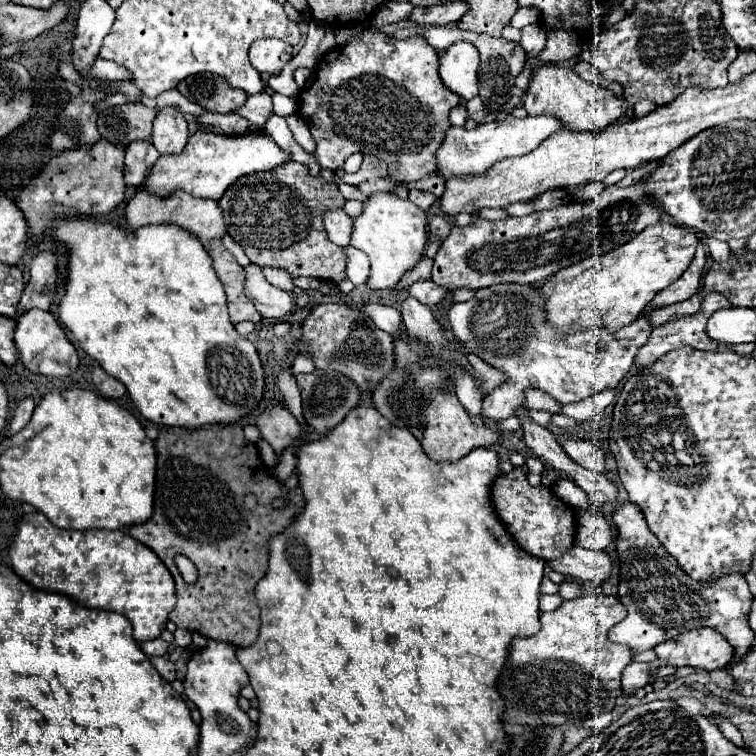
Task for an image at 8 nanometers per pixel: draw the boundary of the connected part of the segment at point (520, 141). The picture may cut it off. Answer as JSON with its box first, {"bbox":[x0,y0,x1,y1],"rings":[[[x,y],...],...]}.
{"bbox":[438,114,566,178],"rings":[[[508,114],[502,122],[486,122],[478,124],[474,130],[466,128],[456,128],[450,126],[446,132],[446,138],[438,150],[438,172],[444,178],[450,176],[470,176],[470,174],[482,174],[486,172],[492,164],[506,156],[522,156],[534,150],[542,140],[546,140],[550,134],[564,130],[566,126],[562,120],[548,116],[548,114],[538,114],[538,116],[526,116],[526,118],[514,118]]]}

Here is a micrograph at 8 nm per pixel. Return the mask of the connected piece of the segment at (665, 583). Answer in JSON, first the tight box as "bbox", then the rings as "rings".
{"bbox":[608,500,754,658],"rings":[[[628,500],[616,504],[610,520],[618,532],[618,598],[628,610],[628,616],[608,632],[610,642],[626,644],[634,652],[644,652],[668,638],[678,636],[678,632],[710,626],[728,638],[728,642],[736,650],[736,658],[748,652],[754,640],[754,632],[748,626],[752,594],[744,576],[730,574],[722,576],[722,580],[712,580],[710,584],[692,580],[690,576],[686,576],[686,572],[682,572],[680,564],[666,552],[666,548],[662,548],[660,540],[650,532],[642,510]]]}

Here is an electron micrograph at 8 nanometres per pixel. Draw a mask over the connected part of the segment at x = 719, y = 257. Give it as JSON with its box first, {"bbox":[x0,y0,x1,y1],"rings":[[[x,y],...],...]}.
{"bbox":[698,232,732,262],"rings":[[[698,232],[698,238],[700,238],[700,242],[710,250],[710,256],[712,256],[714,262],[726,262],[726,260],[732,258],[732,252],[730,252],[730,248],[728,248],[726,242],[714,240],[714,238],[706,236],[704,232]]]}

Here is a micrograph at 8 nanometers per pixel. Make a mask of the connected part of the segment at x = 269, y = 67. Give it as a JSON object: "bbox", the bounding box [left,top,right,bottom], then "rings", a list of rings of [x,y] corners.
{"bbox":[250,38,292,74],"rings":[[[262,38],[250,46],[250,62],[258,72],[278,74],[290,58],[292,58],[292,46],[286,44],[286,40]]]}

